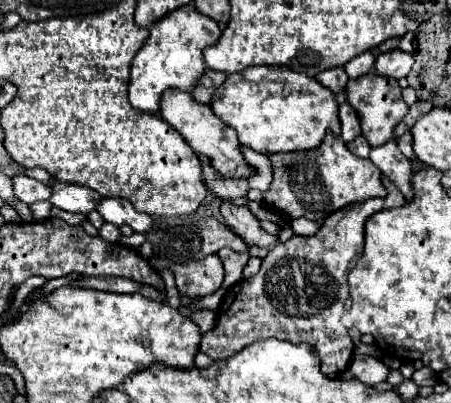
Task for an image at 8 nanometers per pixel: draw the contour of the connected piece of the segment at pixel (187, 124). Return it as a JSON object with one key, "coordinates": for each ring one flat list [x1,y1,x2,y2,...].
{"coordinates":[[169,92,169,96,165,96,165,100,161,100,161,118,167,124,171,124,185,138,185,142,193,148,195,154,207,156,219,176,223,176,223,178,249,178,257,172,243,158,241,146,237,140,237,132,233,128,229,128,225,122,217,120,217,116,213,114,213,110,209,106,197,104,191,96,185,96,185,92]]}

